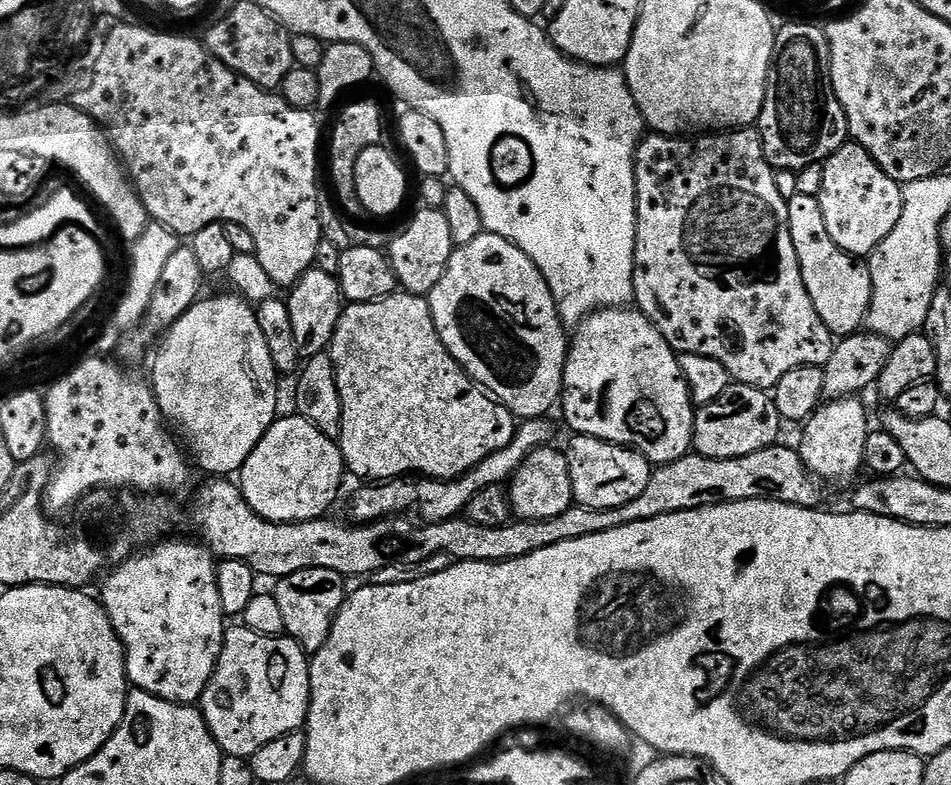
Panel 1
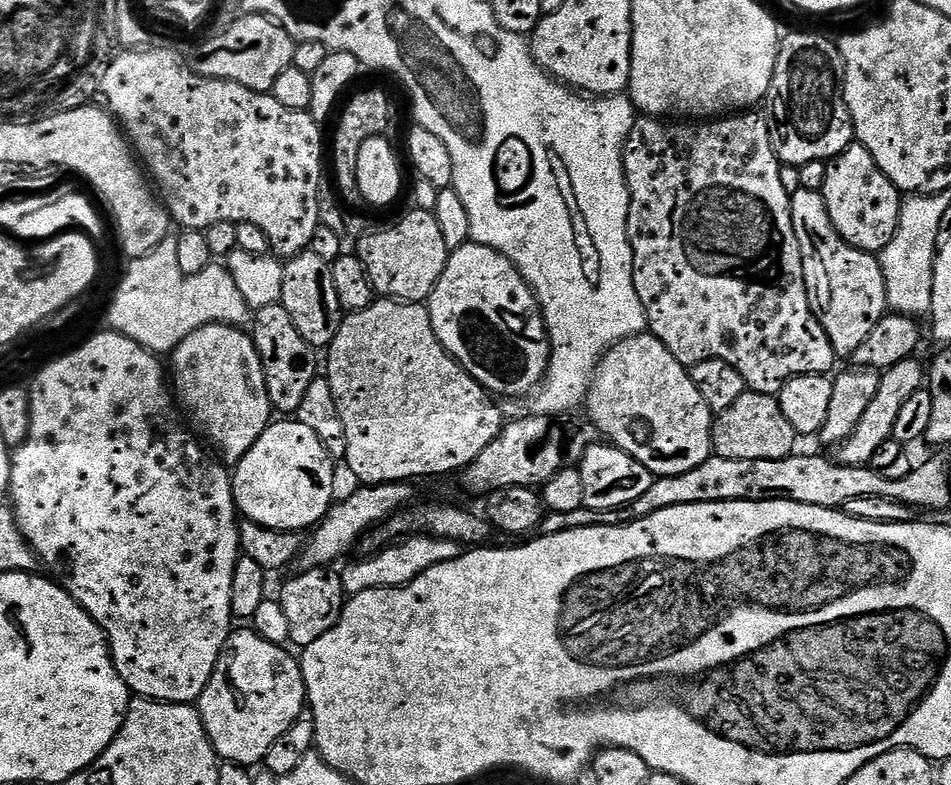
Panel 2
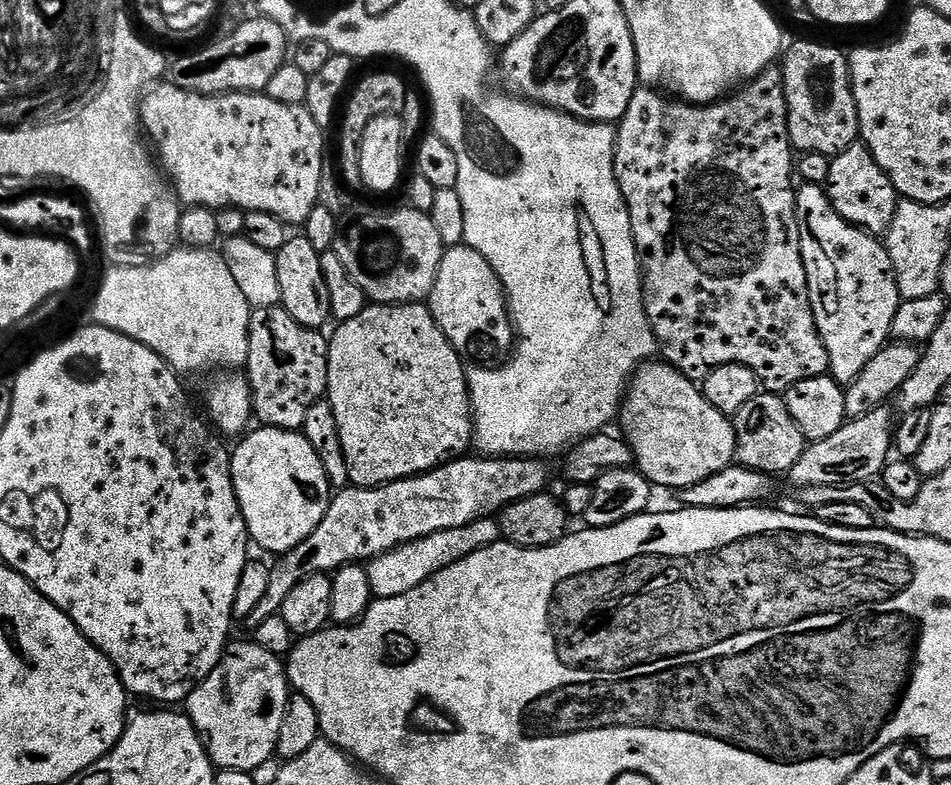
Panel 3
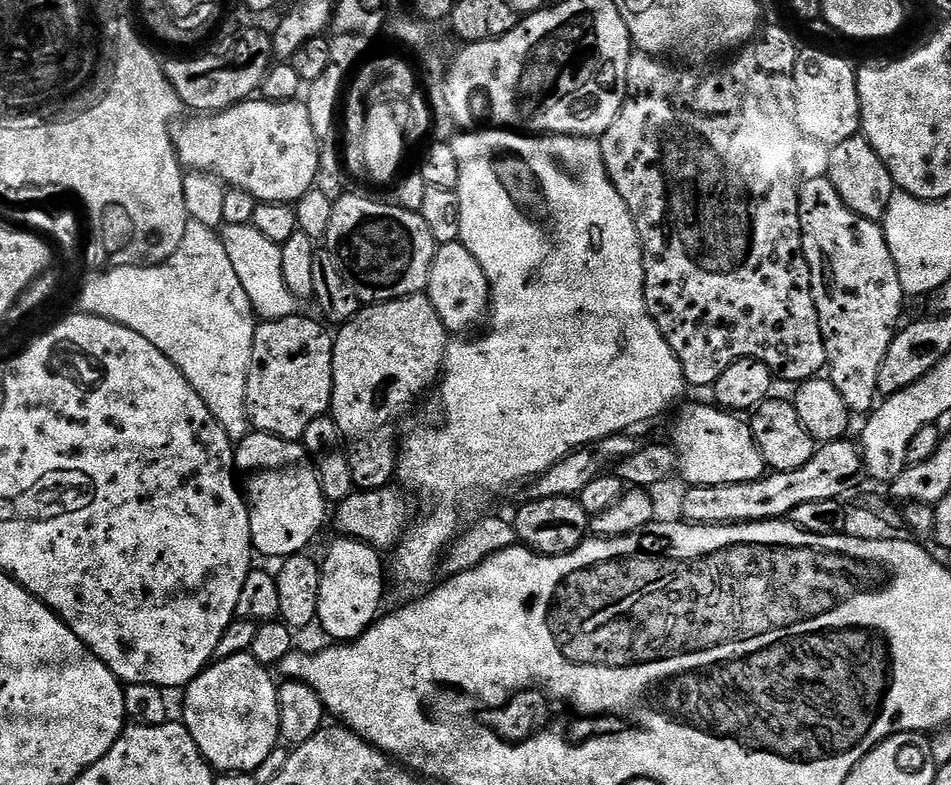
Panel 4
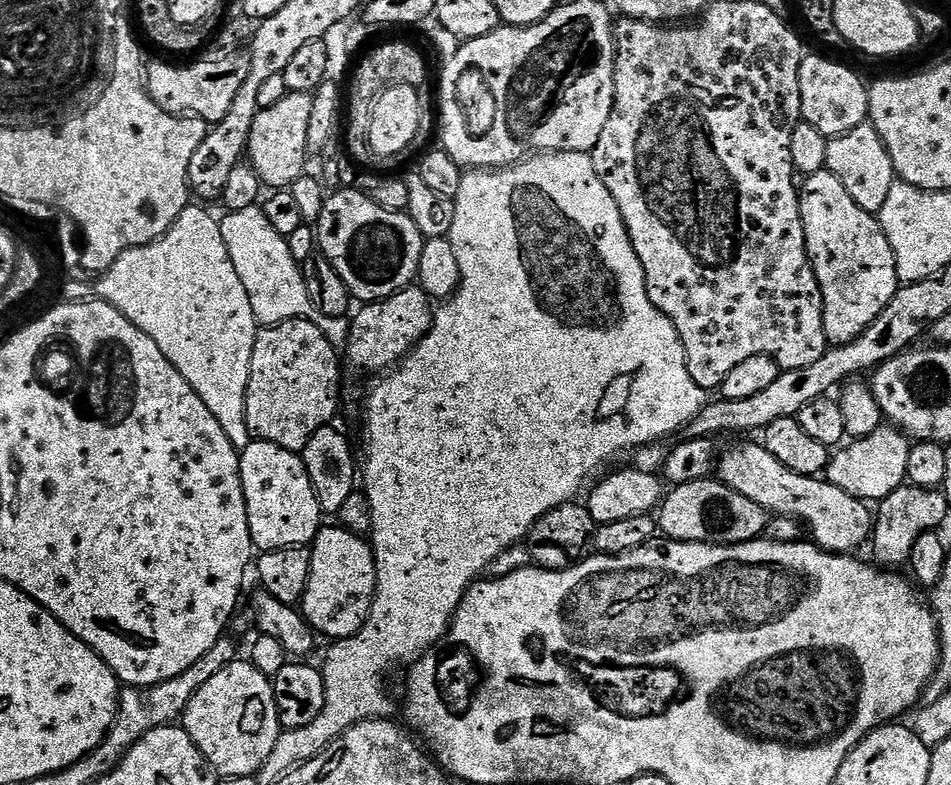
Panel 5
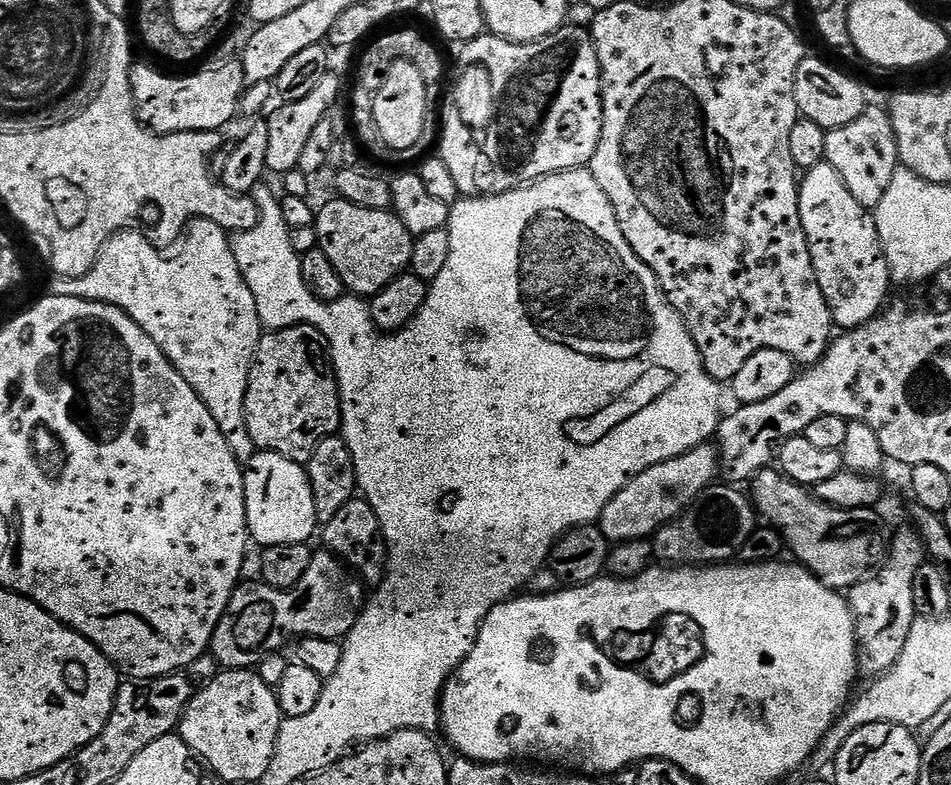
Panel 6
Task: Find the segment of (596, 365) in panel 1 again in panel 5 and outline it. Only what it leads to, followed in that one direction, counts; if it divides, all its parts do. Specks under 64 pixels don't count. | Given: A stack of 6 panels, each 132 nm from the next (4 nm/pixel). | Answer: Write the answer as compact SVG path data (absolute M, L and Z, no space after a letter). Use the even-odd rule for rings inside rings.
M763 443L736 444L725 456L723 453L718 460L718 479L721 484L730 486L730 490L738 490L738 494L750 498L750 502L758 502L758 506L762 506L772 516L796 517L805 524L811 543L827 552L852 554L857 551L855 548L860 548L863 544L865 547L869 543L874 527L874 512L865 501L846 494L846 490L834 486L826 478L803 476L782 466L782 462L778 462L778 458L774 458L774 454L770 454L770 450L766 450Z

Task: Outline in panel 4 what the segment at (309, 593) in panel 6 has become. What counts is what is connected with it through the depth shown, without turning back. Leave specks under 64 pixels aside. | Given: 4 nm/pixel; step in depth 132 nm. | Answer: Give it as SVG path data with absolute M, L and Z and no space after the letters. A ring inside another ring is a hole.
M337 537L328 548L324 560L321 561L320 577L322 585L319 586L318 616L319 627L336 642L347 642L356 640L369 626L376 622L379 617L380 604L384 594L384 574L386 578L386 568L382 566L381 553L370 545L360 540L348 537Z

